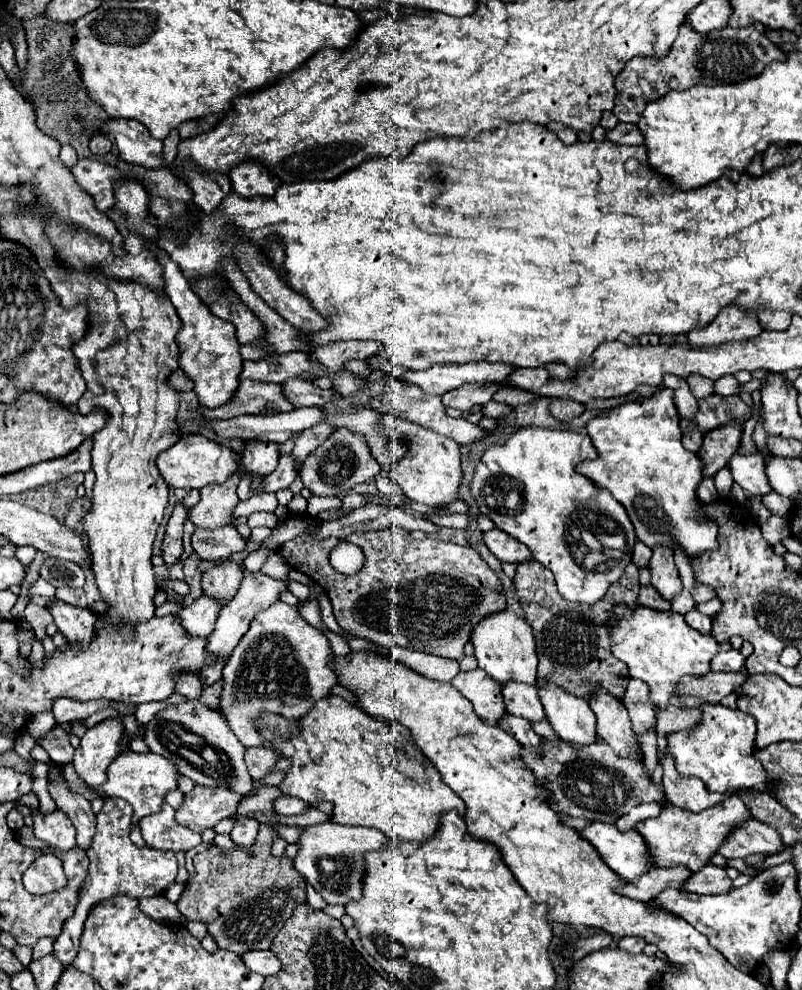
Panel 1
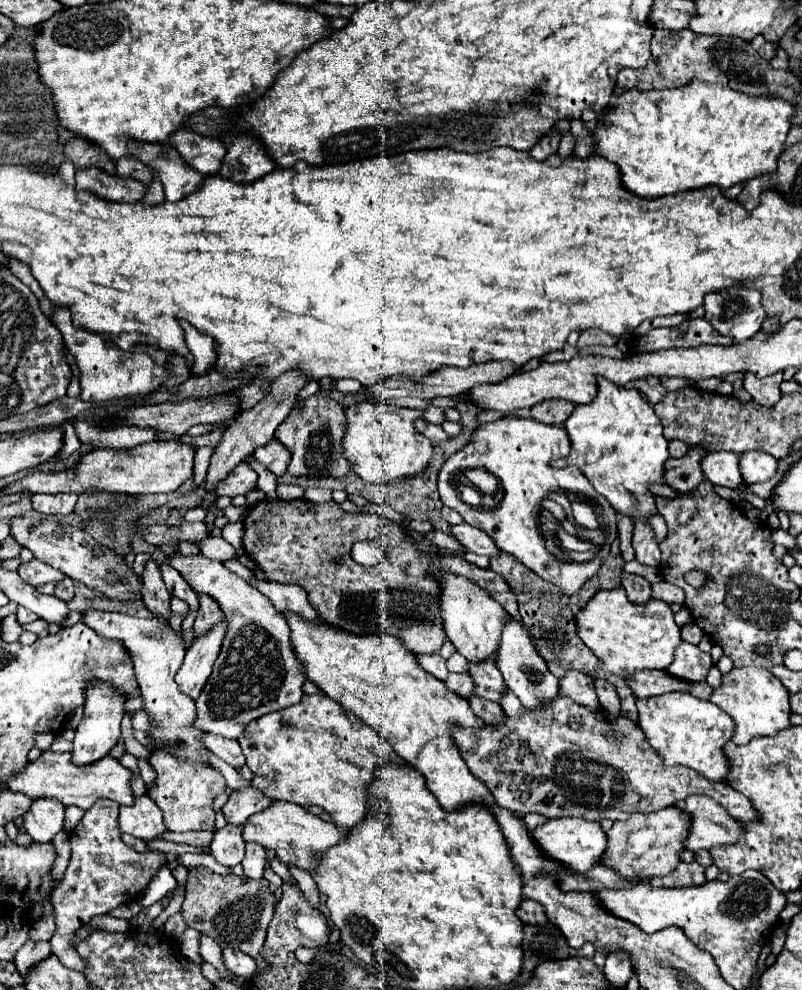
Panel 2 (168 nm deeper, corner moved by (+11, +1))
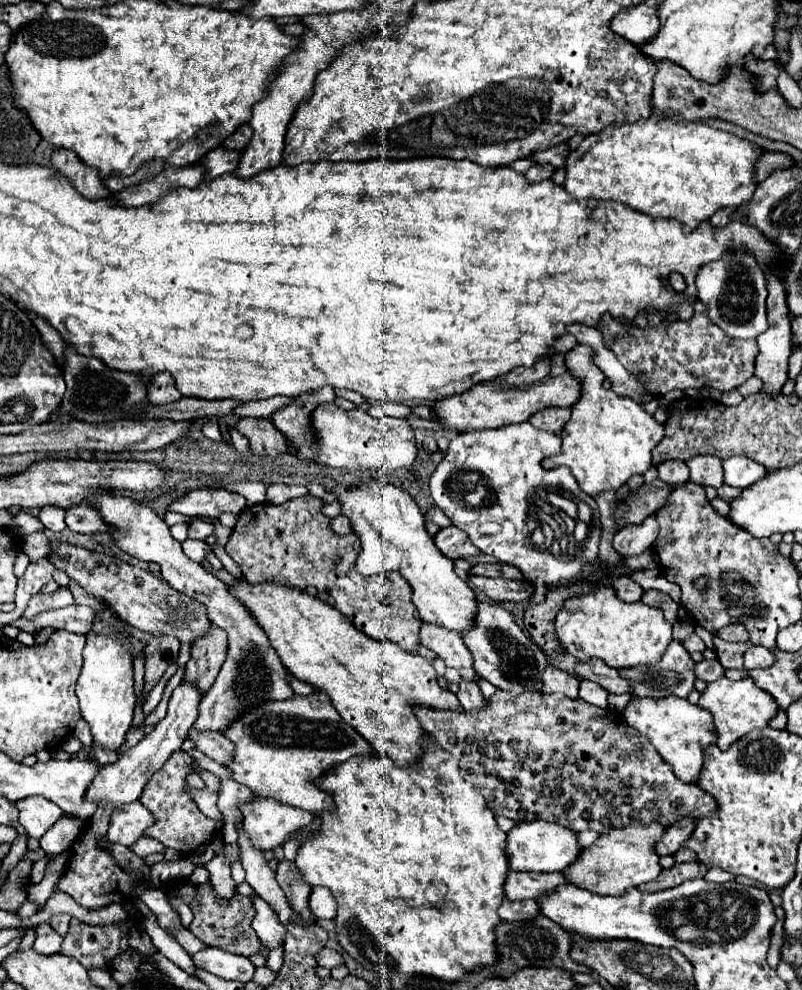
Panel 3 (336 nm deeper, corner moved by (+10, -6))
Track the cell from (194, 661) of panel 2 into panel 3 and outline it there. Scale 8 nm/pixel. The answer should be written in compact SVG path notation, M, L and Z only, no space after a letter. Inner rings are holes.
M194 685L176 687L170 701L168 701L166 717L154 727L154 731L150 735L144 735L138 745L122 751L118 755L116 763L102 765L84 797L90 799L92 803L96 803L98 807L110 803L116 809L130 803L130 801L136 801L140 797L144 785L152 777L152 773L162 769L162 765L170 759L170 753L178 751L182 747L182 743L186 741L188 729L194 725L194 721L198 717L198 703L200 703L200 693L198 693L198 689L194 689Z

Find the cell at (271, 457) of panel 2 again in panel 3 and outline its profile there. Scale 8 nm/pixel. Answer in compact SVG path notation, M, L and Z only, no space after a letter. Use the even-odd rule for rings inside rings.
M244 417L236 425L236 429L248 437L250 449L258 455L284 455L286 453L286 437L274 429L270 419L254 419L254 417Z

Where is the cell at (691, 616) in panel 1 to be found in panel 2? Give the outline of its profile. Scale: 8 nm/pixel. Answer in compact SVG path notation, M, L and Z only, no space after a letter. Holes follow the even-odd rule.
M687 622L685 626L681 626L681 638L689 644L699 644L699 640L703 638L703 630L695 624L695 622Z

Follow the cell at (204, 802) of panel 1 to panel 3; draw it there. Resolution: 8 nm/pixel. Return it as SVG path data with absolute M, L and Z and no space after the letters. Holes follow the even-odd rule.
M176 751L162 769L158 769L152 779L146 783L140 803L154 815L152 829L146 829L146 837L160 841L168 849L176 849L178 853L194 853L204 843L210 843L216 835L216 823L208 819L192 801L192 797L186 793L186 781L184 777L190 773L190 765L194 759L186 755L184 751Z

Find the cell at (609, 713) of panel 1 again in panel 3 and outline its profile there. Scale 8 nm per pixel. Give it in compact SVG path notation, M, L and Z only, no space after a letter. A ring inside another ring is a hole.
M546 665L542 671L542 693L562 693L570 699L576 699L579 685L579 679L554 665Z

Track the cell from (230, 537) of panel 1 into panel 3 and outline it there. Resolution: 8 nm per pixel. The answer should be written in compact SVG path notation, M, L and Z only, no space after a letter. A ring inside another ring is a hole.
M78 505L66 511L66 525L76 533L106 533L106 523L96 513L96 509L88 505Z

